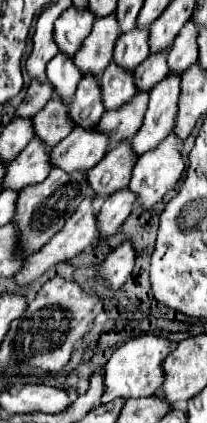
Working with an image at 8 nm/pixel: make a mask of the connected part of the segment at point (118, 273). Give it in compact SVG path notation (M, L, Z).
M126 240L114 252L108 254L108 258L102 264L102 276L106 278L112 290L118 290L124 286L124 282L134 270L134 262L136 262L136 250L130 240Z

